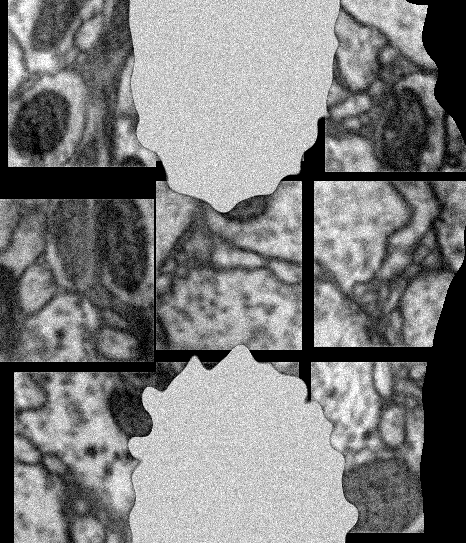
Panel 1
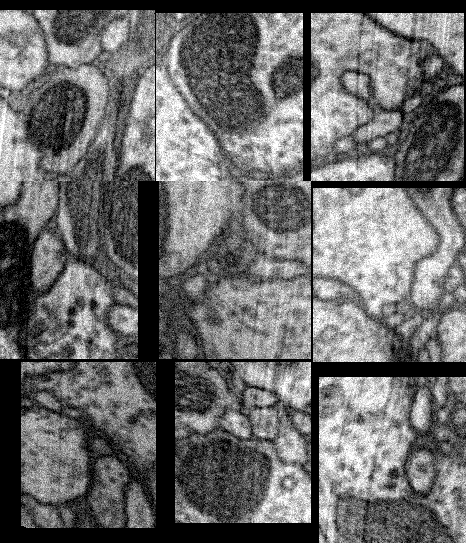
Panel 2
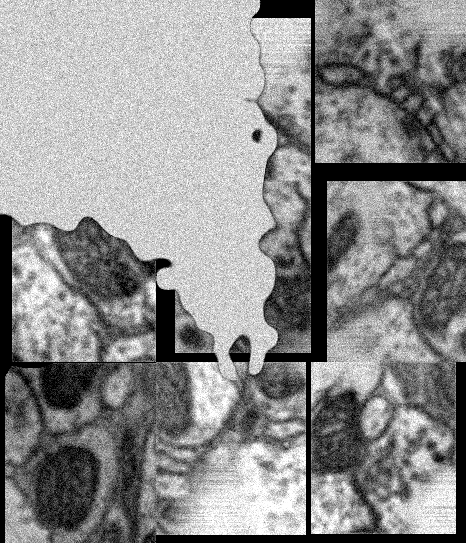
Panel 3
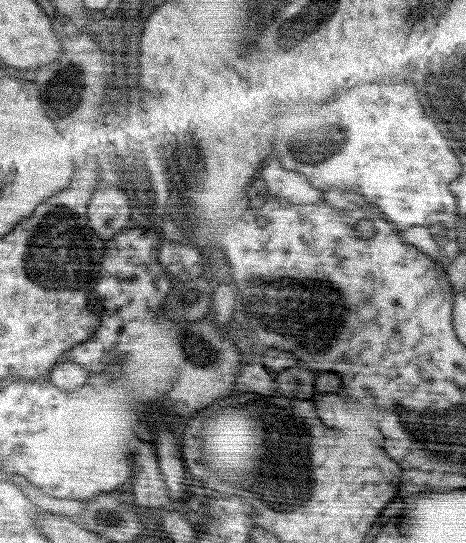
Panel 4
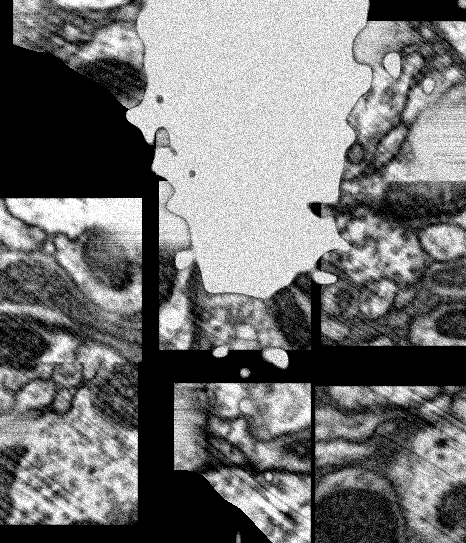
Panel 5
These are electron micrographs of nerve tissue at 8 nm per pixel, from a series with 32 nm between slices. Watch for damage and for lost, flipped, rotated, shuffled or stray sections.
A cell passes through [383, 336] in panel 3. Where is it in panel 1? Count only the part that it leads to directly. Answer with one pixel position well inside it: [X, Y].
[319, 197]

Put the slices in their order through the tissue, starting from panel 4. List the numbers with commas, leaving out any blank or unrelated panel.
4, 5, 1, 2, 3

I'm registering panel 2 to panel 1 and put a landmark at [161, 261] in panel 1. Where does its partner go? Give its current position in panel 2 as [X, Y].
[189, 260]

